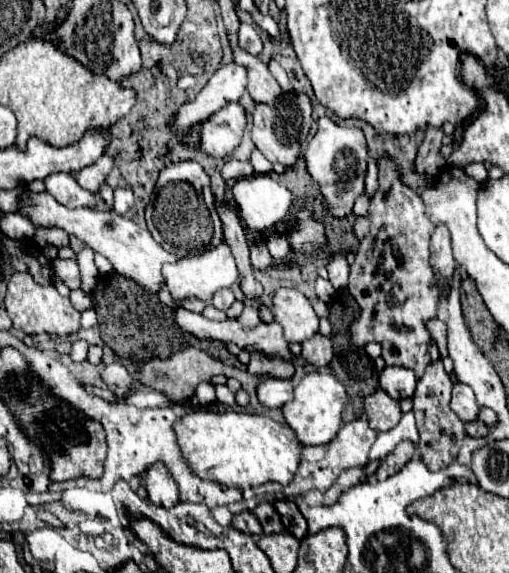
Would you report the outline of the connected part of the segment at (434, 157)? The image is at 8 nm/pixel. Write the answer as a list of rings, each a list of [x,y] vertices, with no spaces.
[[[426,128],[424,142],[420,144],[418,154],[416,154],[416,160],[414,160],[414,168],[416,168],[418,174],[426,174],[426,176],[434,178],[434,176],[440,174],[440,170],[444,170],[446,158],[440,152],[442,138],[444,138],[444,132],[442,130]]]

